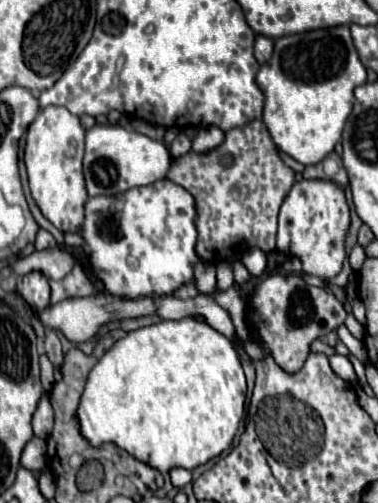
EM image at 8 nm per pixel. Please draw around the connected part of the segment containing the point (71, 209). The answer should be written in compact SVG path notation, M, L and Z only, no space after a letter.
M48 106L40 110L26 132L24 164L28 170L32 198L42 214L62 232L78 232L80 224L84 222L84 200L88 200L88 194L84 192L82 156L84 128L80 118L62 106Z

